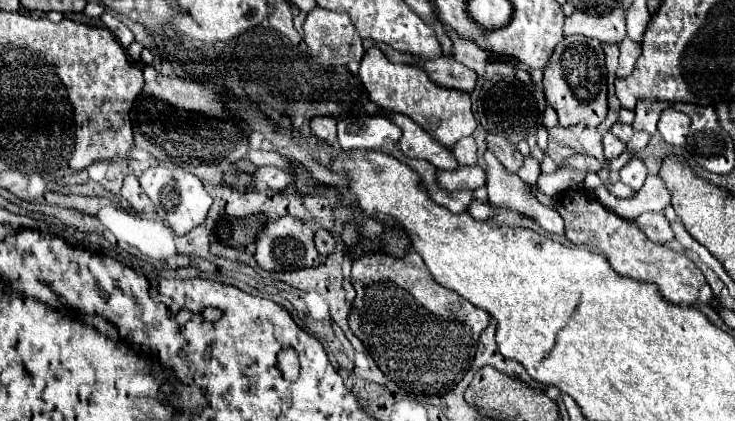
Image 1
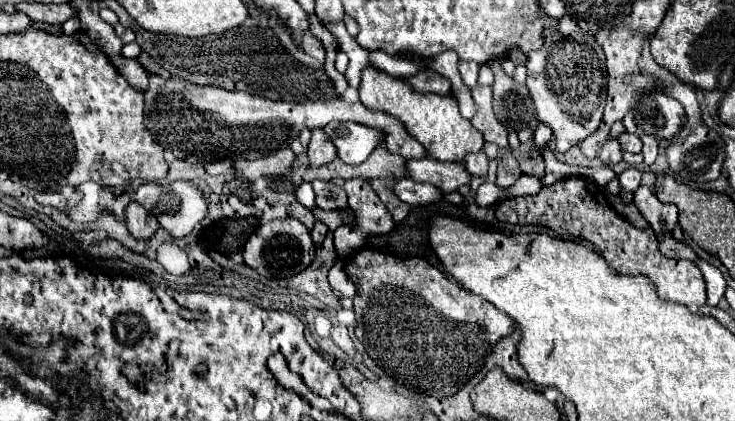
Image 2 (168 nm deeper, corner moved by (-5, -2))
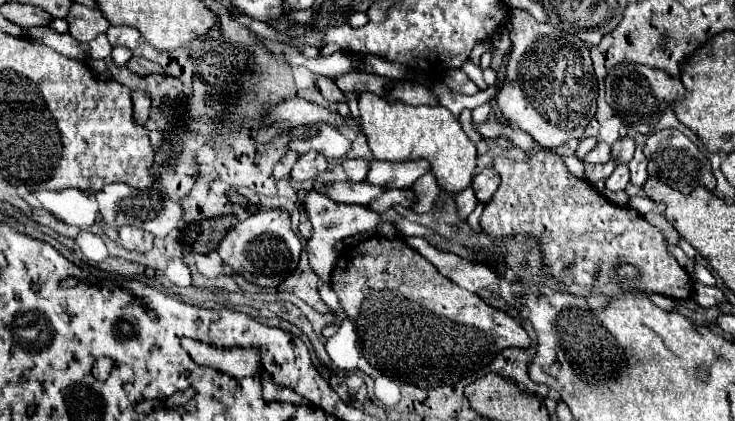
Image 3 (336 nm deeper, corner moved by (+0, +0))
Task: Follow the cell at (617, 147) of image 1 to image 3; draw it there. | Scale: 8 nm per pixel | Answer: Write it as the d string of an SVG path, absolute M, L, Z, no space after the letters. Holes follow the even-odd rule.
M598 143L584 159L584 163L590 163L590 165L596 165L596 163L608 163L610 161L610 145L608 143Z

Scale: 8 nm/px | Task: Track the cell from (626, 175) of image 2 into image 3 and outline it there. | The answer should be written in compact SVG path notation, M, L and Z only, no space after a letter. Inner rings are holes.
M618 165L618 167L612 171L612 175L604 179L606 189L610 189L610 191L622 191L622 189L626 189L628 181L630 181L628 165Z

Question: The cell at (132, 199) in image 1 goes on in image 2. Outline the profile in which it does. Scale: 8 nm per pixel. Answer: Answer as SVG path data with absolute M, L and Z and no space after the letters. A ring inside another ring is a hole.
M131 201L127 205L127 211L125 211L125 223L127 223L127 229L131 231L133 237L137 239L149 239L155 235L155 231L159 229L159 223L157 219L145 211L145 207L141 207L139 203Z

